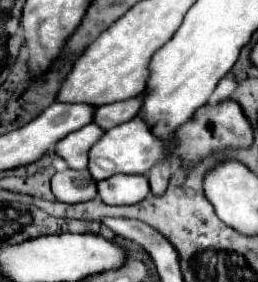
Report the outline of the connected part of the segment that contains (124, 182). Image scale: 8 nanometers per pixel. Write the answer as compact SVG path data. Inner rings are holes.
M121 174L97 182L97 190L101 200L109 206L139 204L151 192L145 176L121 176Z

